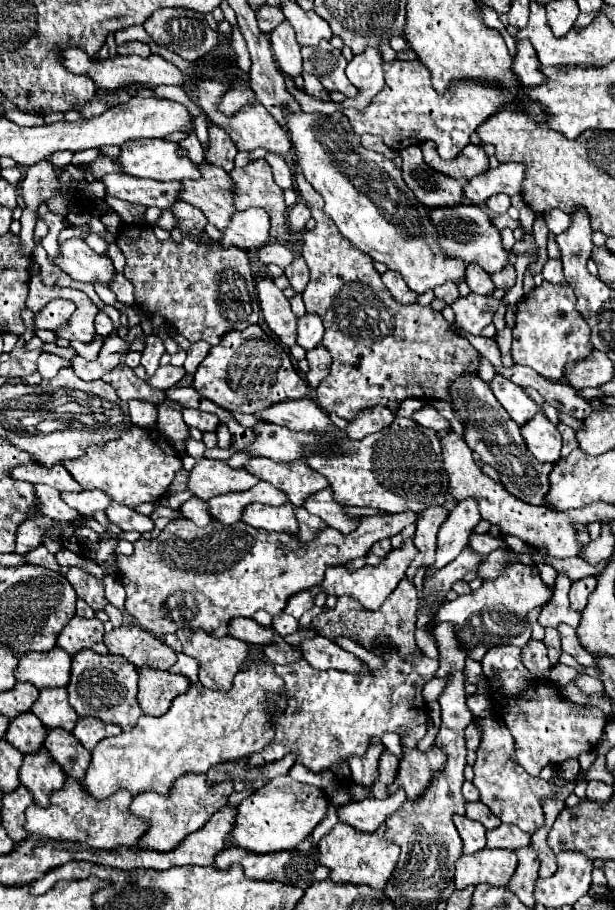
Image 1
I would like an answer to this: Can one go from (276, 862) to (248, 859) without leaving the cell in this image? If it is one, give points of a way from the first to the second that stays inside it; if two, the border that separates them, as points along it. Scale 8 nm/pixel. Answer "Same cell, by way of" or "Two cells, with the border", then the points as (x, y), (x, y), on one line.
Same cell, by way of (262, 860)

